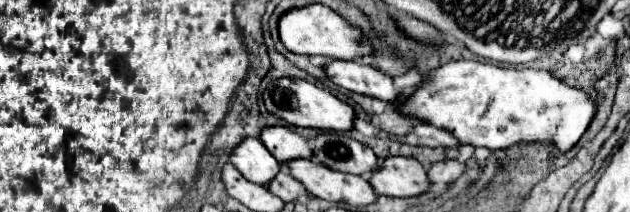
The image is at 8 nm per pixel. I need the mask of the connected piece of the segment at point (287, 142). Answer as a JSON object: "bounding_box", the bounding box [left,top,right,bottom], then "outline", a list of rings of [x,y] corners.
{"bounding_box":[259,126,313,164],"outline":[[[267,126],[265,130],[261,130],[259,138],[281,164],[287,160],[313,156],[311,144],[287,126]]]}

